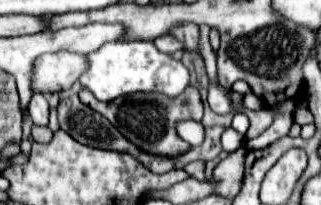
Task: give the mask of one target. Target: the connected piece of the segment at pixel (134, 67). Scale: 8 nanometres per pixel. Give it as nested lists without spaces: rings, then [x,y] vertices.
[[[147,40],[107,42],[103,44],[103,48],[89,54],[87,58],[89,58],[89,70],[79,78],[79,82],[87,90],[91,90],[97,100],[103,102],[135,92],[161,92],[175,98],[189,86],[187,66],[181,60],[175,60],[169,54],[159,52],[155,44]]]

